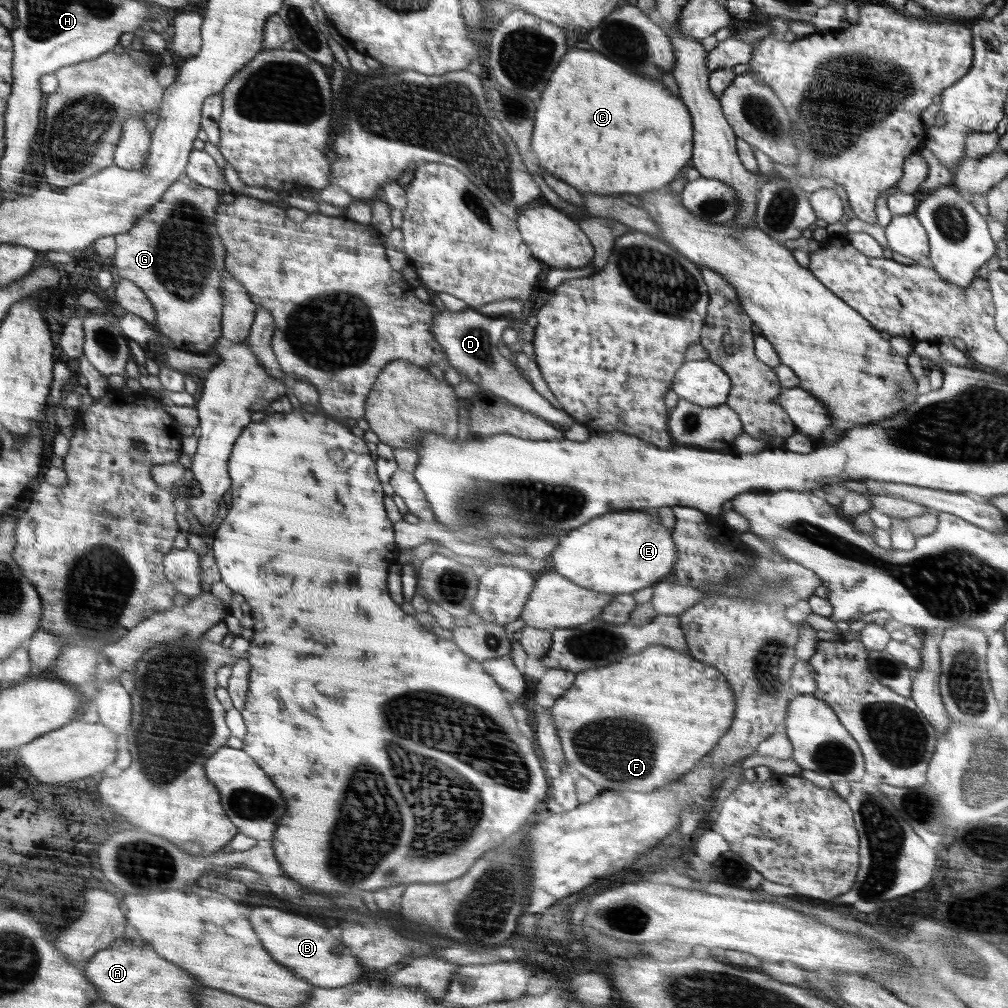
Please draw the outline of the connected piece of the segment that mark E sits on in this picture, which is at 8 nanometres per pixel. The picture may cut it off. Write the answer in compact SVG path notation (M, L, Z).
M638 509L638 512L612 512L598 516L596 520L590 520L584 524L584 528L575 528L576 532L570 531L560 539L558 546L552 555L554 571L568 577L574 584L588 590L605 592L606 594L630 595L633 592L653 586L659 582L664 574L668 574L675 566L678 559L672 531L668 530L658 516L650 516L648 510Z

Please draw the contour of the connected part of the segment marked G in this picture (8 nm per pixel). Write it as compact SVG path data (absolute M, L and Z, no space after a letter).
M184 175L131 231L116 236L115 268L121 280L132 280L146 291L157 308L159 330L175 342L175 347L194 354L213 350L222 335L222 289L227 249L215 227L218 202L220 198L216 189L197 184Z

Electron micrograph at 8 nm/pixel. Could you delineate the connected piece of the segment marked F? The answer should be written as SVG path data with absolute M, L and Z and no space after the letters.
M654 645L654 648L648 649L636 654L628 656L626 660L620 660L618 664L600 668L600 670L587 670L580 672L575 676L573 687L566 694L558 697L551 708L552 718L556 724L557 735L561 740L563 754L566 754L566 760L570 766L574 766L582 776L586 776L588 780L592 780L594 784L602 786L604 790L630 790L630 792L654 792L666 784L676 782L678 778L682 778L688 771L692 770L695 765L702 760L704 756L709 755L708 752L718 744L718 740L722 734L730 728L734 718L735 700L734 693L728 685L726 678L718 672L713 666L704 664L690 654L684 655L675 649L664 646Z

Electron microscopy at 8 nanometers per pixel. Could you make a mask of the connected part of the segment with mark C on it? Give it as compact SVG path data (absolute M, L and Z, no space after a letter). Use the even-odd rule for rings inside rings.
M580 46L570 48L564 58L560 59L560 64L557 64L557 66L558 68L554 70L546 90L542 91L540 98L536 101L538 104L533 126L531 150L538 158L540 170L546 170L552 176L556 176L558 180L564 180L566 184L572 184L582 194L592 192L592 194L602 194L602 196L606 196L606 194L624 194L624 192L638 194L638 192L646 192L646 190L652 190L652 188L662 188L676 178L678 170L682 166L686 166L690 156L694 155L694 121L690 112L688 112L688 107L683 103L683 100L678 98L678 95L670 94L670 91L662 86L660 82L654 82L650 78L642 78L638 74L632 74L626 68L622 68L620 64L606 58L604 54L594 52L594 50L586 50L586 48L580 48Z

